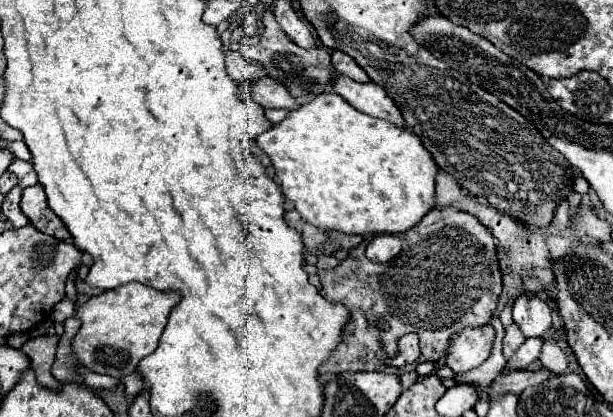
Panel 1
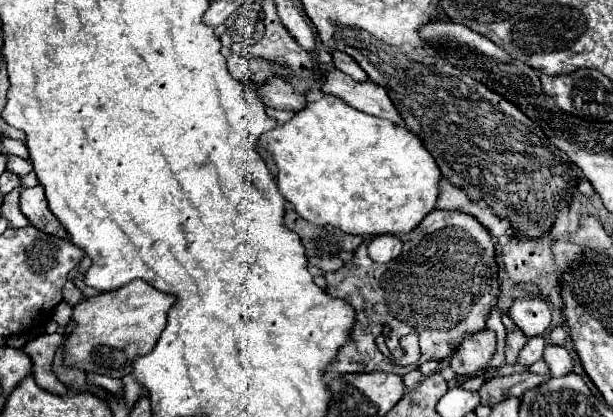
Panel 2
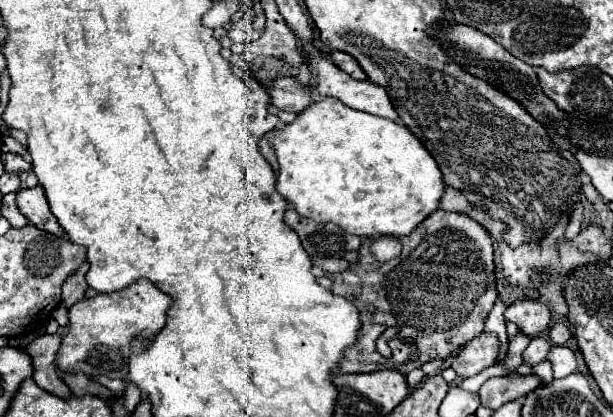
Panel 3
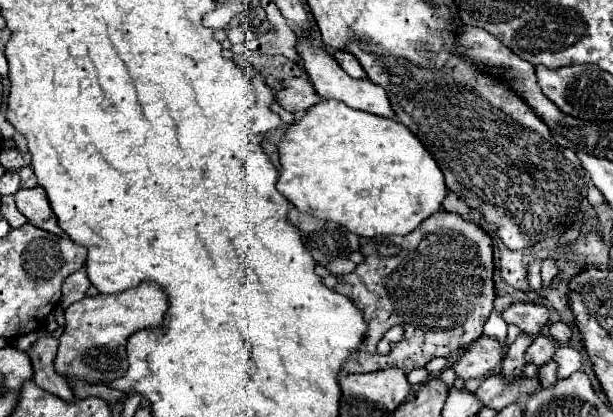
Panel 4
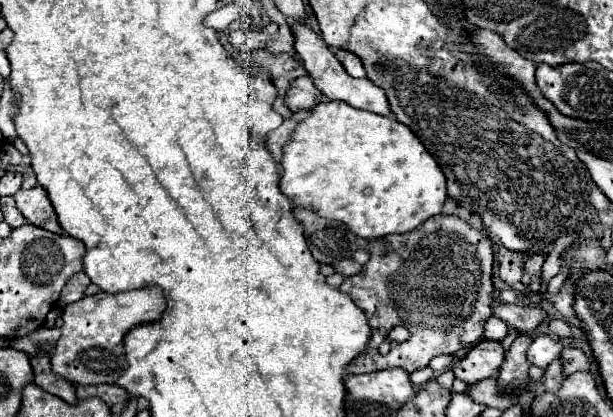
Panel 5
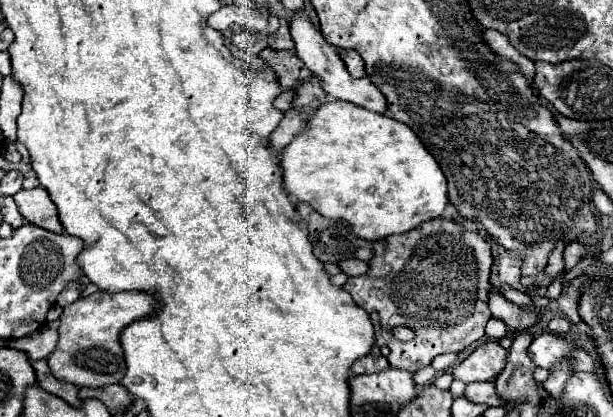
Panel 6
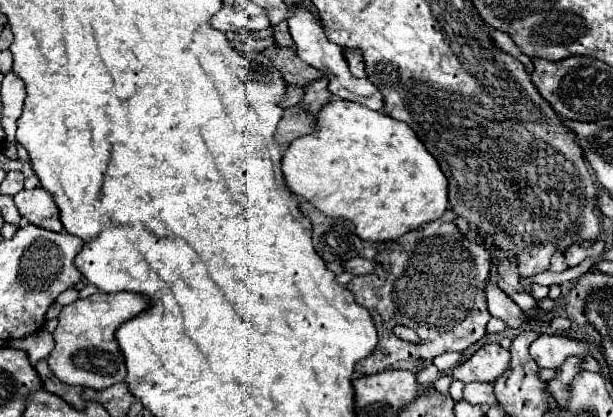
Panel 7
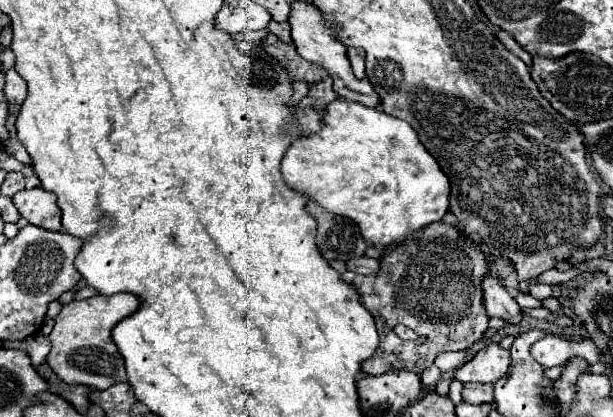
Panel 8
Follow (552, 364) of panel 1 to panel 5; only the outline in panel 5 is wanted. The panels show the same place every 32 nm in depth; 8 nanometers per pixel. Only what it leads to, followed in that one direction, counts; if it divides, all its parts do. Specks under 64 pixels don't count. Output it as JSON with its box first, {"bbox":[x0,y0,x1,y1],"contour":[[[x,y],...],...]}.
{"bbox":[560,348,588,376],"contour":[[[564,348],[560,354],[562,374],[570,376],[576,371],[588,371],[588,356],[578,348]]]}

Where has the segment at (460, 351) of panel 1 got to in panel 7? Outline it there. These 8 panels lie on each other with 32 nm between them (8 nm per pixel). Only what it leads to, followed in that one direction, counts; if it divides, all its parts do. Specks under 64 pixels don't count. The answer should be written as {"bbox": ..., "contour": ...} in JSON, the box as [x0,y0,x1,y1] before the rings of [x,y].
{"bbox":[452,342,510,382],"contour":[[[498,342],[484,344],[466,362],[454,366],[452,376],[460,382],[496,382],[496,378],[508,368],[510,352]]]}

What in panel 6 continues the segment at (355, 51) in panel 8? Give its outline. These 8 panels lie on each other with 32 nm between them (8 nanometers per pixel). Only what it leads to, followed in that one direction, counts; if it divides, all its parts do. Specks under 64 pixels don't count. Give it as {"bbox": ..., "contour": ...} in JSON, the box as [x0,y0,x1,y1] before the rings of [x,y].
{"bbox":[338,50,366,78],"contour":[[[340,50],[338,52],[342,62],[346,64],[346,70],[354,76],[354,78],[364,78],[366,72],[364,72],[364,64],[362,64],[362,58],[358,52],[352,52],[352,50]]]}

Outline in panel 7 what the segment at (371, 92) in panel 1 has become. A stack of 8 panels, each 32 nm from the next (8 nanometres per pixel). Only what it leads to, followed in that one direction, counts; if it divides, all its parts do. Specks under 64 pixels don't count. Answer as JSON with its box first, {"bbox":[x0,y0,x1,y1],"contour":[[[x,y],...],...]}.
{"bbox":[288,6,384,110],"contour":[[[304,6],[292,10],[290,18],[288,18],[288,24],[290,24],[290,34],[292,34],[292,40],[296,44],[296,54],[312,68],[320,70],[322,76],[328,80],[328,92],[332,96],[338,96],[342,100],[350,100],[350,102],[356,102],[356,104],[362,104],[370,110],[384,110],[384,100],[382,100],[382,94],[380,90],[368,80],[358,80],[354,78],[350,72],[348,72],[348,64],[344,64],[344,54],[342,54],[342,48],[338,44],[332,44],[326,34],[324,34],[324,28],[320,24],[318,18],[314,18]]]}

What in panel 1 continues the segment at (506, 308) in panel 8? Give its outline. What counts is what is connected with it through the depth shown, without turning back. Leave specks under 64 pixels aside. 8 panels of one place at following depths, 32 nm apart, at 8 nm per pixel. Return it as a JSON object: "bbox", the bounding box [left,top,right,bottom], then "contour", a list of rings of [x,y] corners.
{"bbox":[514,294,552,338],"contour":[[[522,294],[514,302],[514,322],[526,338],[540,338],[552,328],[552,310],[542,298]]]}

